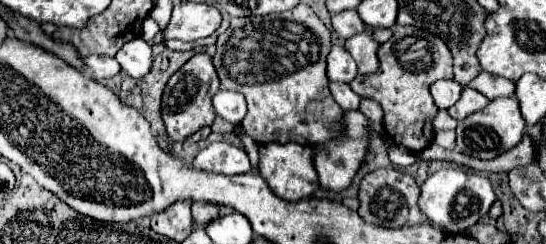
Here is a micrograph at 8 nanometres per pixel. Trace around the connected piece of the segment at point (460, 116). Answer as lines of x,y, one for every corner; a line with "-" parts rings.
465,86
463,92
461,92
461,98
457,100
457,104
453,104
453,106
449,108
449,114
451,114
453,118
457,118
457,120
465,120
469,114
485,108
487,104
489,104
489,100
487,100
481,92

